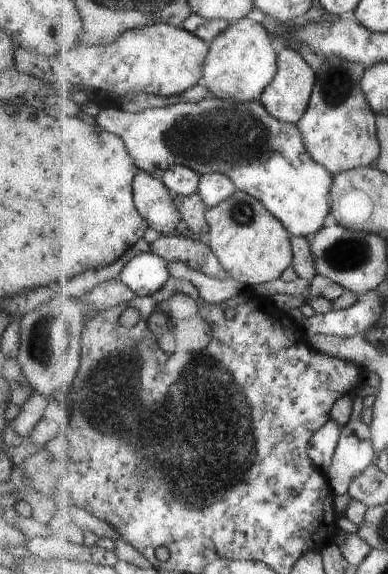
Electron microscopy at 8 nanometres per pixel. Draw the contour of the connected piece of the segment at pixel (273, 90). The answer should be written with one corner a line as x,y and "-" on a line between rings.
281,47
279,54
279,73
270,87
266,89
266,92
263,92
261,98
263,105
278,120
289,122
289,124
298,124
309,111
317,80
317,72
303,58
301,52
298,52
296,49

